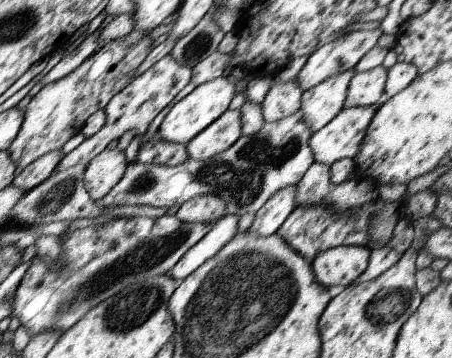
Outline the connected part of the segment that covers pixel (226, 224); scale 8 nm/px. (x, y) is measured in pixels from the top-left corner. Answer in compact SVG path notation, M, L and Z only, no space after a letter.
M226 213L225 216L214 223L212 230L200 242L194 244L178 260L169 275L174 280L184 281L194 270L198 270L206 260L214 258L238 232L240 232L240 216Z

